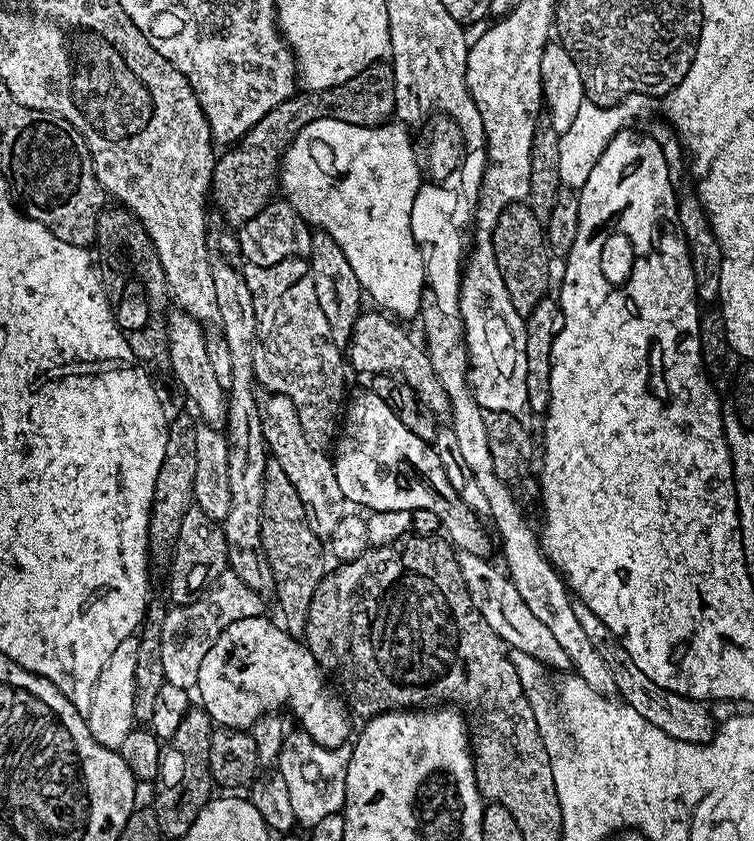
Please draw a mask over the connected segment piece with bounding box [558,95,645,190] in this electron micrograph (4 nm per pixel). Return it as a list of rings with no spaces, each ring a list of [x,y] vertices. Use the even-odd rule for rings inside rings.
[[[628,96],[625,100],[620,100],[617,104],[611,104],[603,108],[591,102],[585,102],[578,106],[578,115],[574,117],[574,123],[570,125],[570,130],[560,133],[560,145],[558,146],[558,174],[563,187],[579,190],[586,186],[586,178],[590,170],[598,162],[598,158],[604,152],[604,147],[608,141],[618,132],[623,132],[629,127],[628,124],[635,118],[636,112],[644,108],[645,97]]]

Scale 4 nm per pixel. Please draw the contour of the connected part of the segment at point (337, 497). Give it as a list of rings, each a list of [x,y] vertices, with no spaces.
[[[275,394],[265,397],[259,401],[260,418],[271,459],[276,460],[282,470],[286,470],[286,478],[290,478],[294,490],[298,490],[308,515],[310,530],[314,530],[318,537],[330,537],[334,534],[334,526],[338,526],[338,522],[342,522],[346,515],[346,501],[338,486],[333,457],[327,451],[312,447],[306,438],[306,430],[302,430],[302,422],[298,422],[298,410],[290,398]]]

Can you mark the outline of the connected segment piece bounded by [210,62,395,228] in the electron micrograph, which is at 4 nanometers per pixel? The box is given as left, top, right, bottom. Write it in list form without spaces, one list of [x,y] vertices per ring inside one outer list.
[[[386,62],[371,64],[338,86],[297,93],[270,110],[236,144],[217,157],[210,191],[213,205],[215,202],[229,227],[244,226],[275,197],[284,152],[303,126],[322,118],[334,118],[350,125],[377,128],[387,123],[394,111],[393,70]]]

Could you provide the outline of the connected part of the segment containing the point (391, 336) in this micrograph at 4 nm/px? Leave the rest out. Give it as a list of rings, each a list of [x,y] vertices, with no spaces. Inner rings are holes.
[[[378,310],[376,312],[363,311],[355,326],[348,343],[349,365],[369,376],[389,375],[400,379],[410,386],[415,396],[431,410],[438,418],[447,417],[450,413],[450,402],[440,379],[436,376],[428,351],[421,344],[416,344],[389,315]]]

